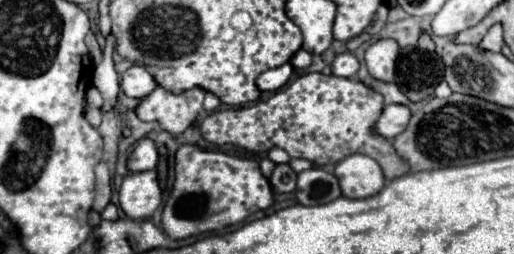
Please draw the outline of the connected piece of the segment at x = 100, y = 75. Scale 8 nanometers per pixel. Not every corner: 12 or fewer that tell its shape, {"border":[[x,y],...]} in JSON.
{"border":[[106,36],[102,62],[94,68],[94,86],[112,110],[120,96],[112,50],[116,38]]}

